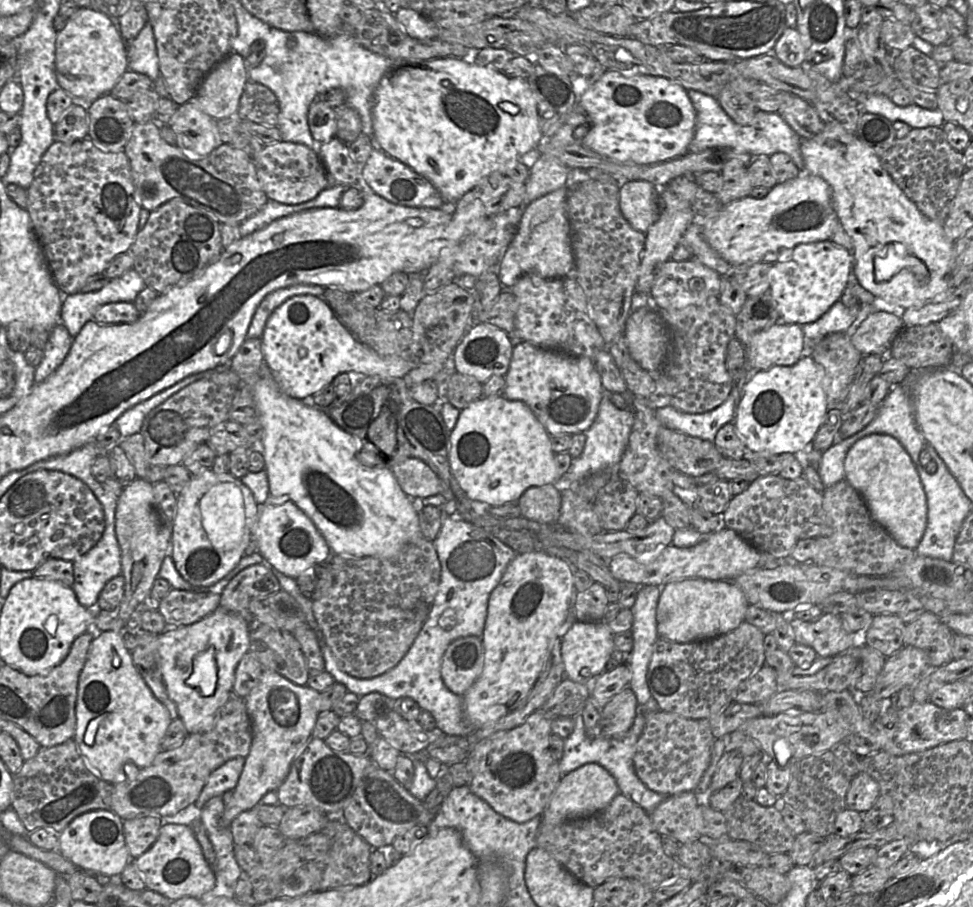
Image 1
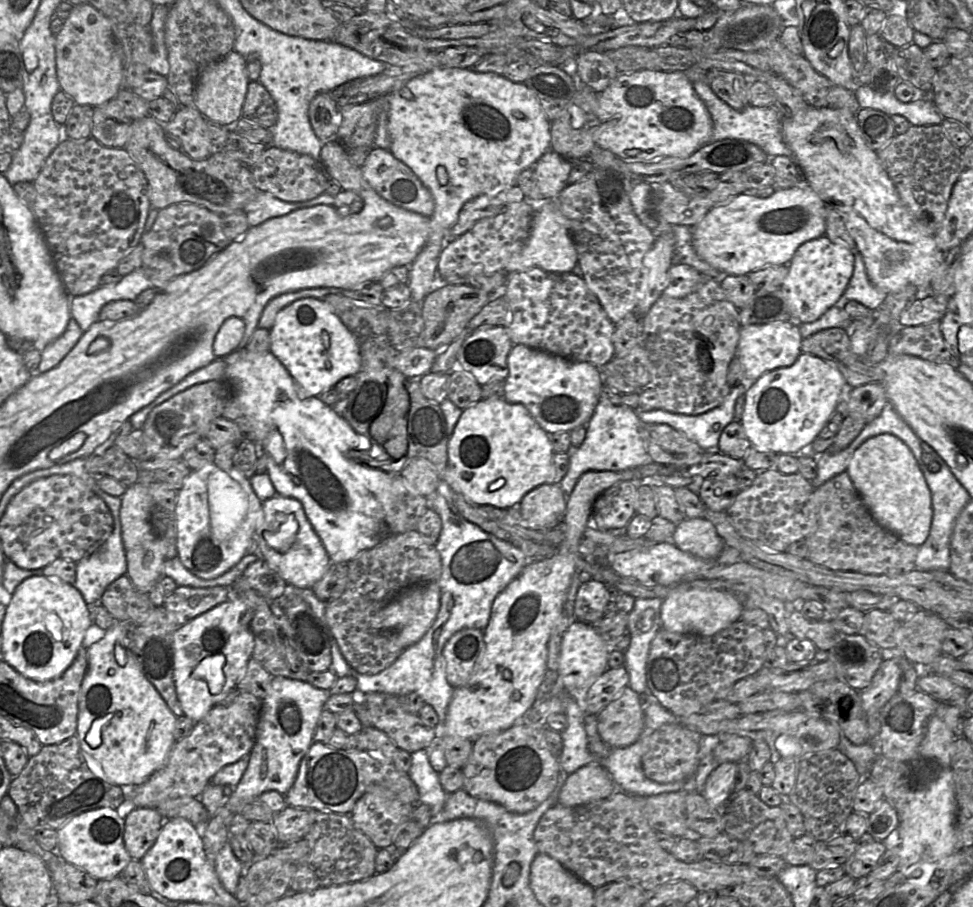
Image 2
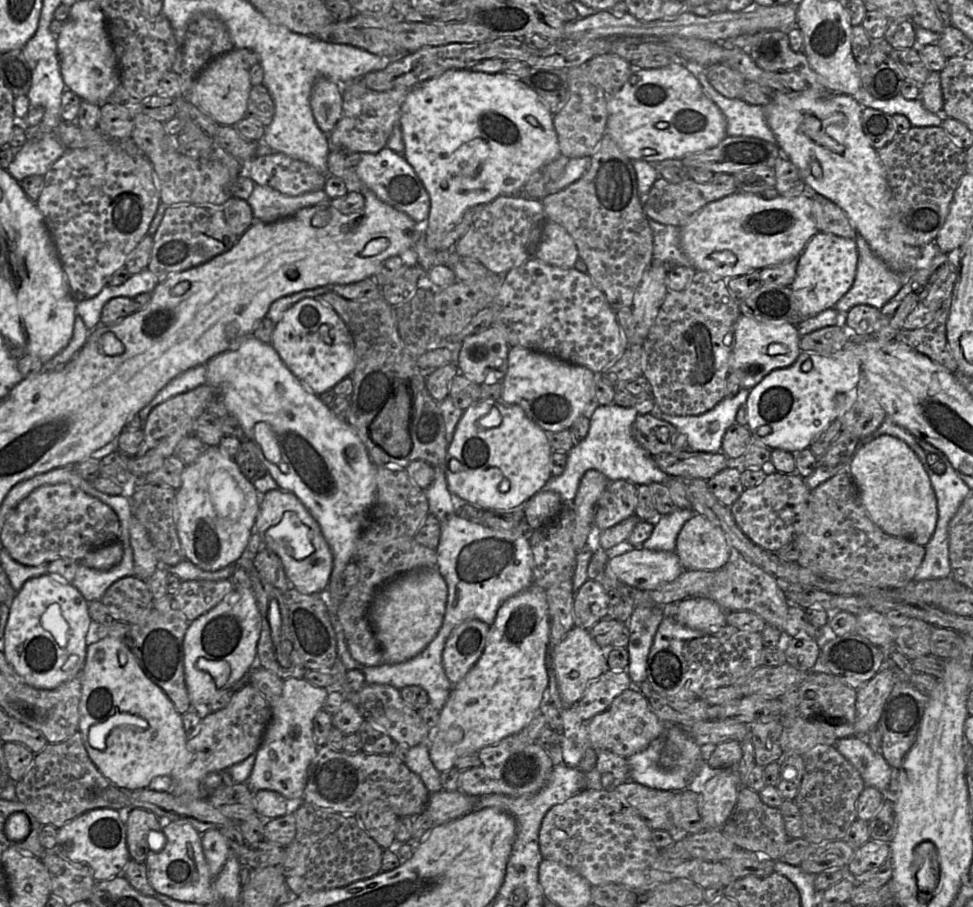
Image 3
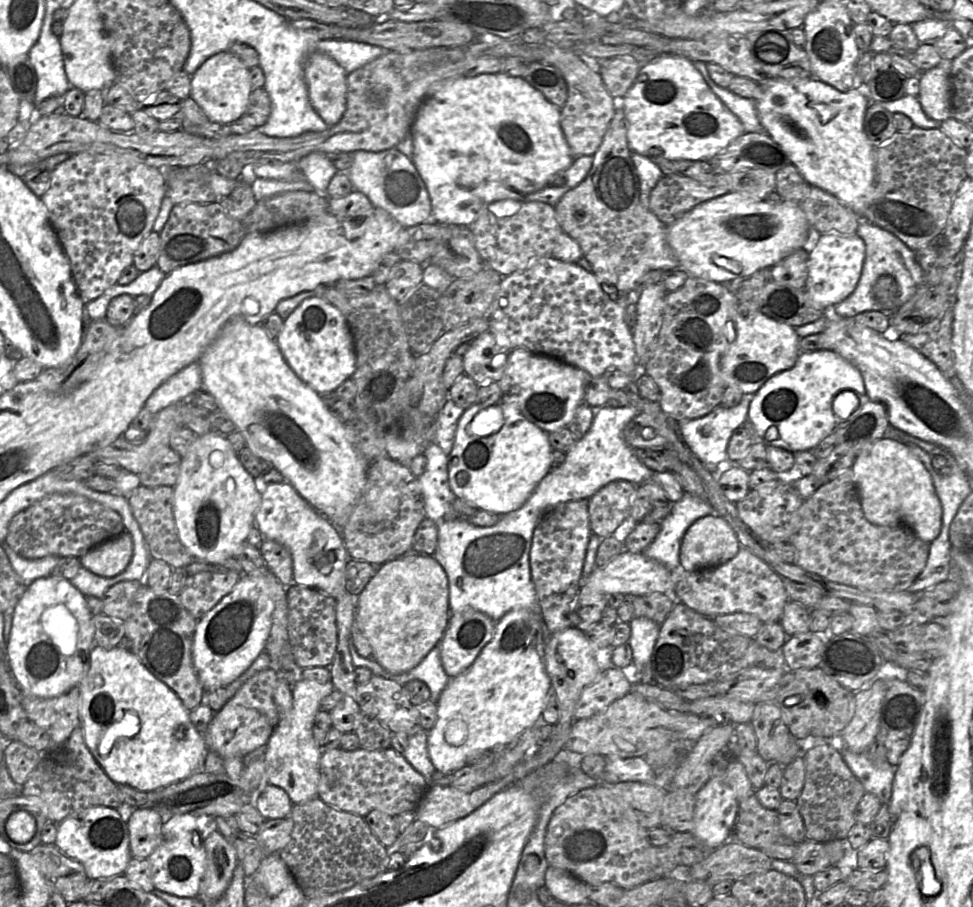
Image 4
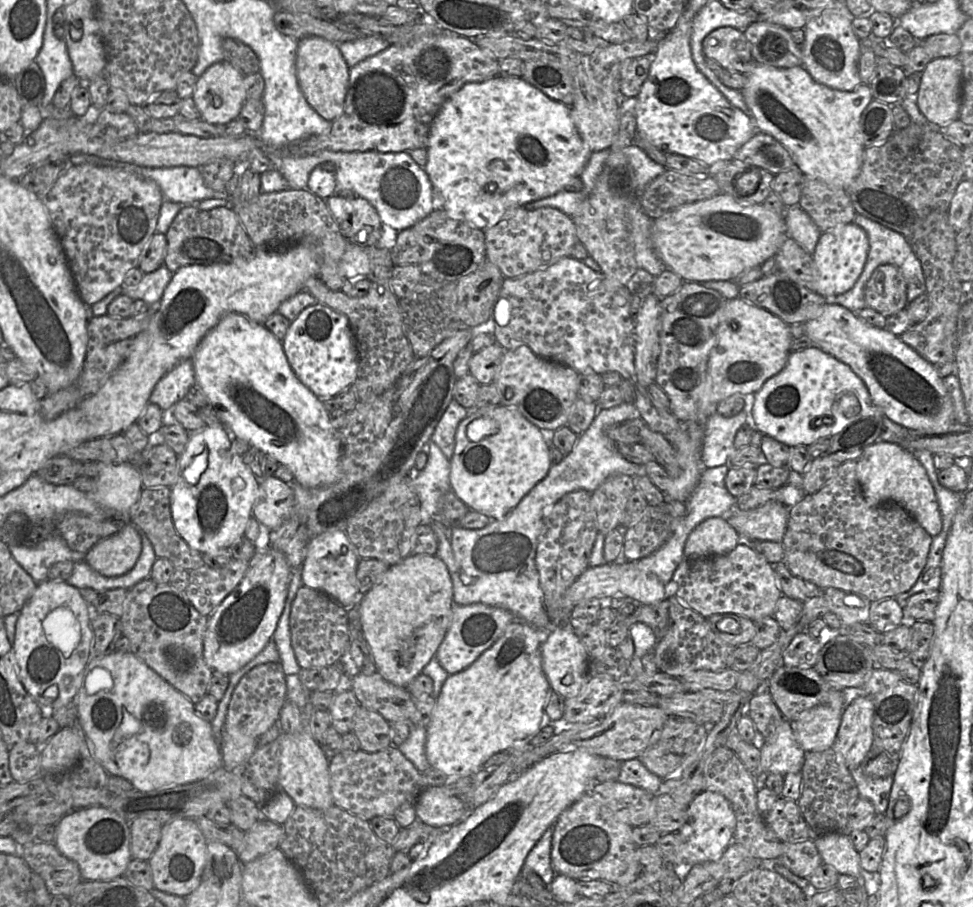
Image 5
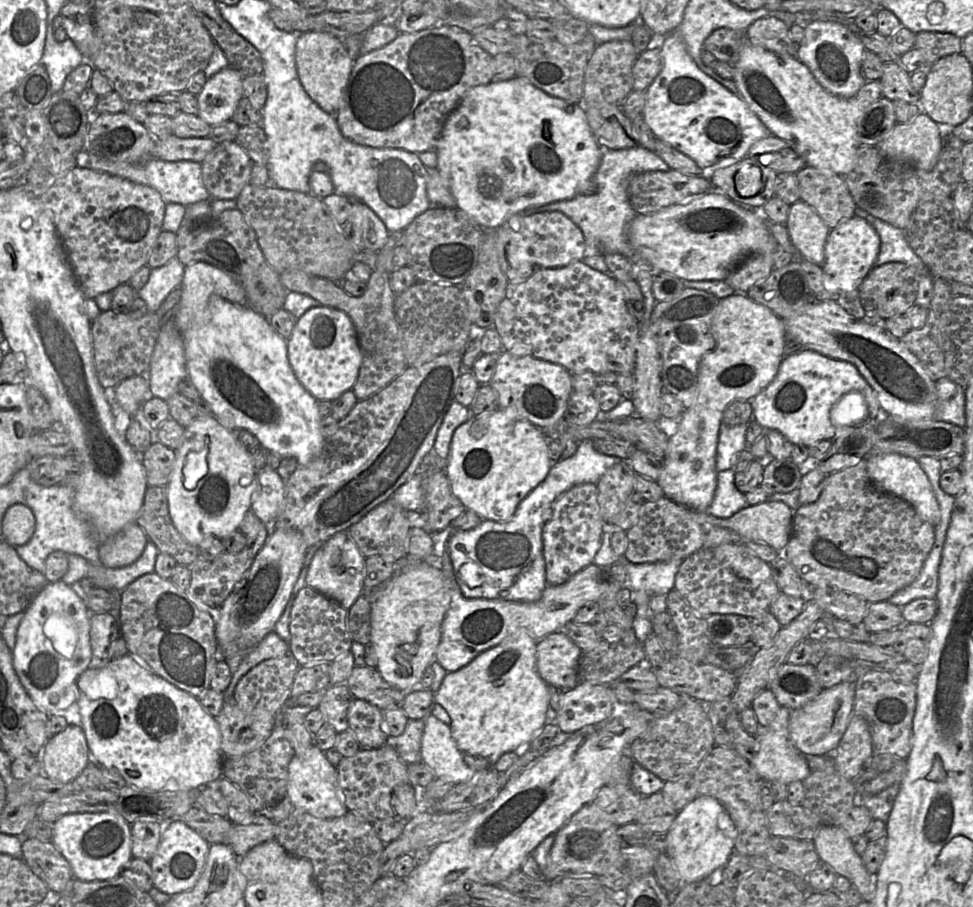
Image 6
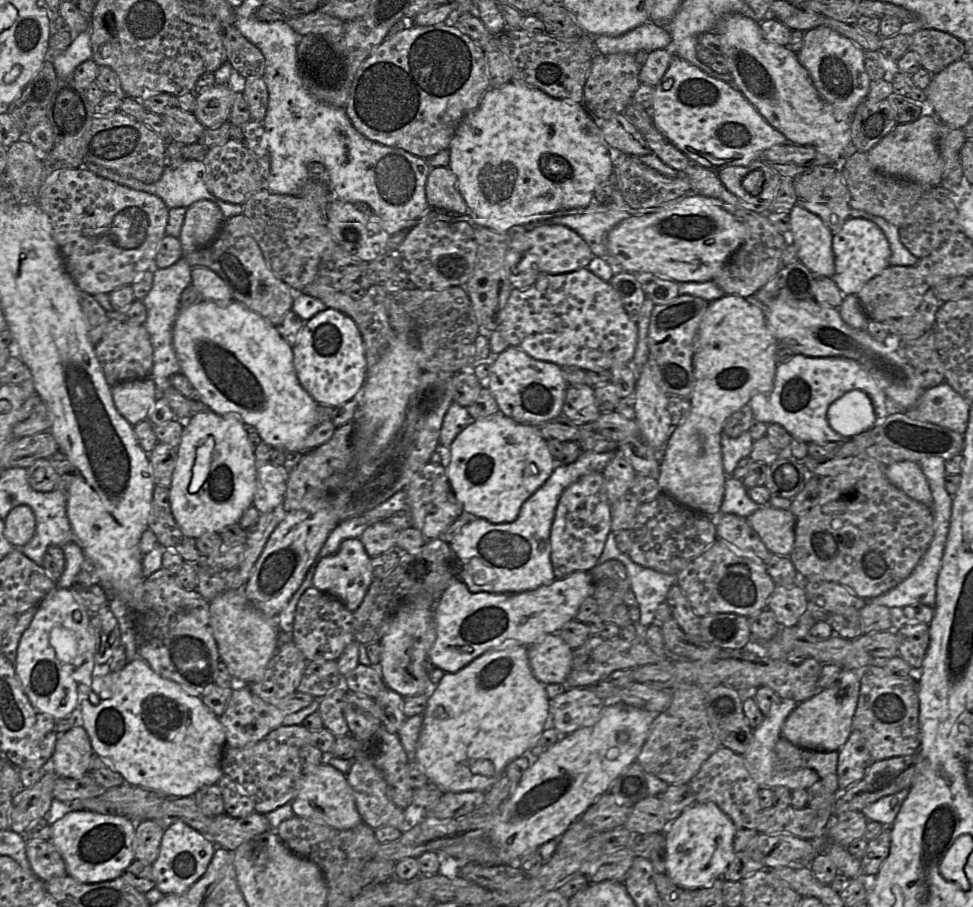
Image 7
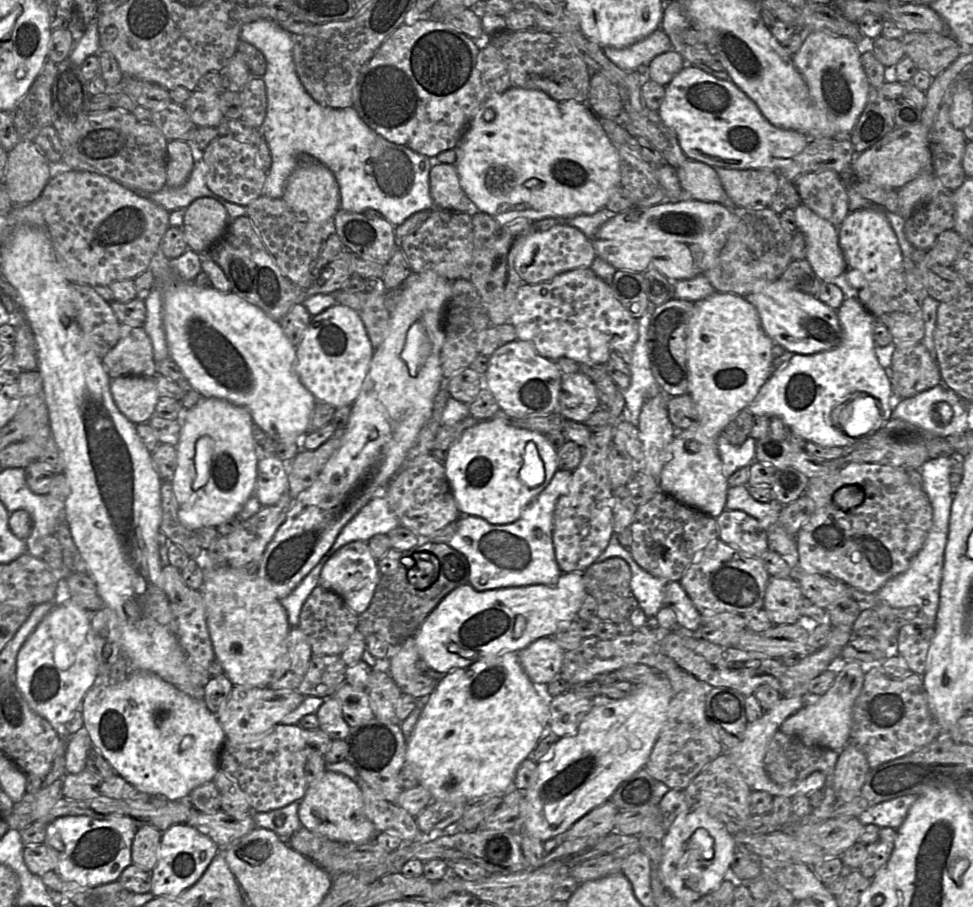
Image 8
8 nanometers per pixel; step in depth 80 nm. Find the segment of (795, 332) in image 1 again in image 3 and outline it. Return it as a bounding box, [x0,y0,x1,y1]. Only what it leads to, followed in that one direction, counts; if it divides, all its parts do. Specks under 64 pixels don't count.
[729,314,802,389]

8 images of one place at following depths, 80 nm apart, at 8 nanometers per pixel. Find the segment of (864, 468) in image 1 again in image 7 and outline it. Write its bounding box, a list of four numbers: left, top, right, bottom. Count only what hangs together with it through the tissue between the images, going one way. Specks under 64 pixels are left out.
[885,461,932,508]

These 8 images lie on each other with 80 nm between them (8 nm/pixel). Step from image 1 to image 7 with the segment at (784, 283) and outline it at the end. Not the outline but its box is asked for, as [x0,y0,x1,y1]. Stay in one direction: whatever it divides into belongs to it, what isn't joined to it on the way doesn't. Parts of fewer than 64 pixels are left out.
[832,217,890,296]

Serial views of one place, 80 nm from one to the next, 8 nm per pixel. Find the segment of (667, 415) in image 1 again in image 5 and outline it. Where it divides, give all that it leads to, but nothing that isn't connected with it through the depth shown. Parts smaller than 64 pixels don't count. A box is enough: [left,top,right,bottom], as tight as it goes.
[702,393,756,468]

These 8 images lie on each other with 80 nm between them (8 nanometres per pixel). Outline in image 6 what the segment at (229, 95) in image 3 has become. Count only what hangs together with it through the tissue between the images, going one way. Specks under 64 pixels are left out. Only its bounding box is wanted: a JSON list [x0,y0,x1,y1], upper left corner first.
[196,66,244,127]

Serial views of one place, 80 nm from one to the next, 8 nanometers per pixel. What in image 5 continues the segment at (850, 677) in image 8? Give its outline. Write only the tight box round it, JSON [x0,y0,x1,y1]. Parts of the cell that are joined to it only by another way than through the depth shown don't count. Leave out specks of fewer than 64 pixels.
[790,705,844,752]

